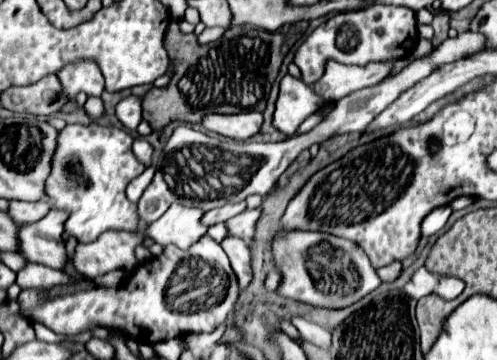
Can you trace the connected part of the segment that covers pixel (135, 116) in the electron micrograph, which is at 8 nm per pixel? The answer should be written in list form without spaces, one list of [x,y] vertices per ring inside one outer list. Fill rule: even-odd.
[[[126,96],[120,100],[116,106],[116,116],[128,130],[136,130],[142,122],[142,98]]]

